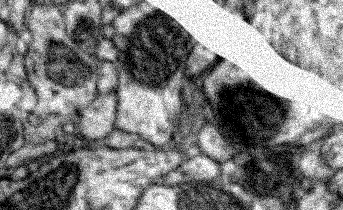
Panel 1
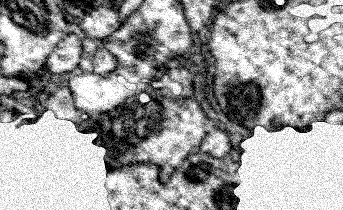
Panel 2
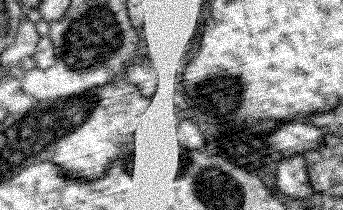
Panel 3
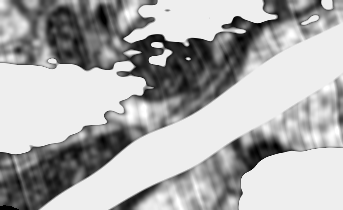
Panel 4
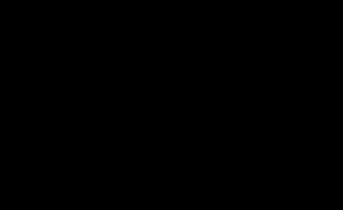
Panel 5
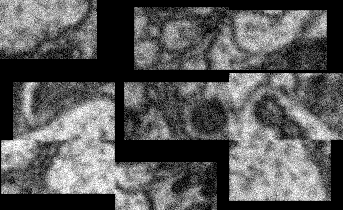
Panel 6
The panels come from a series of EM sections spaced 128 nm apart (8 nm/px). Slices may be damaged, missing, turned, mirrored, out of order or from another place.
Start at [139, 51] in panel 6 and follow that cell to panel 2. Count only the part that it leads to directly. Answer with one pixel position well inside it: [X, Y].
[66, 58]

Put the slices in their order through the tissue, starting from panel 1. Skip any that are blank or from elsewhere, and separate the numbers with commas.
1, 4, 3, 2, 6

